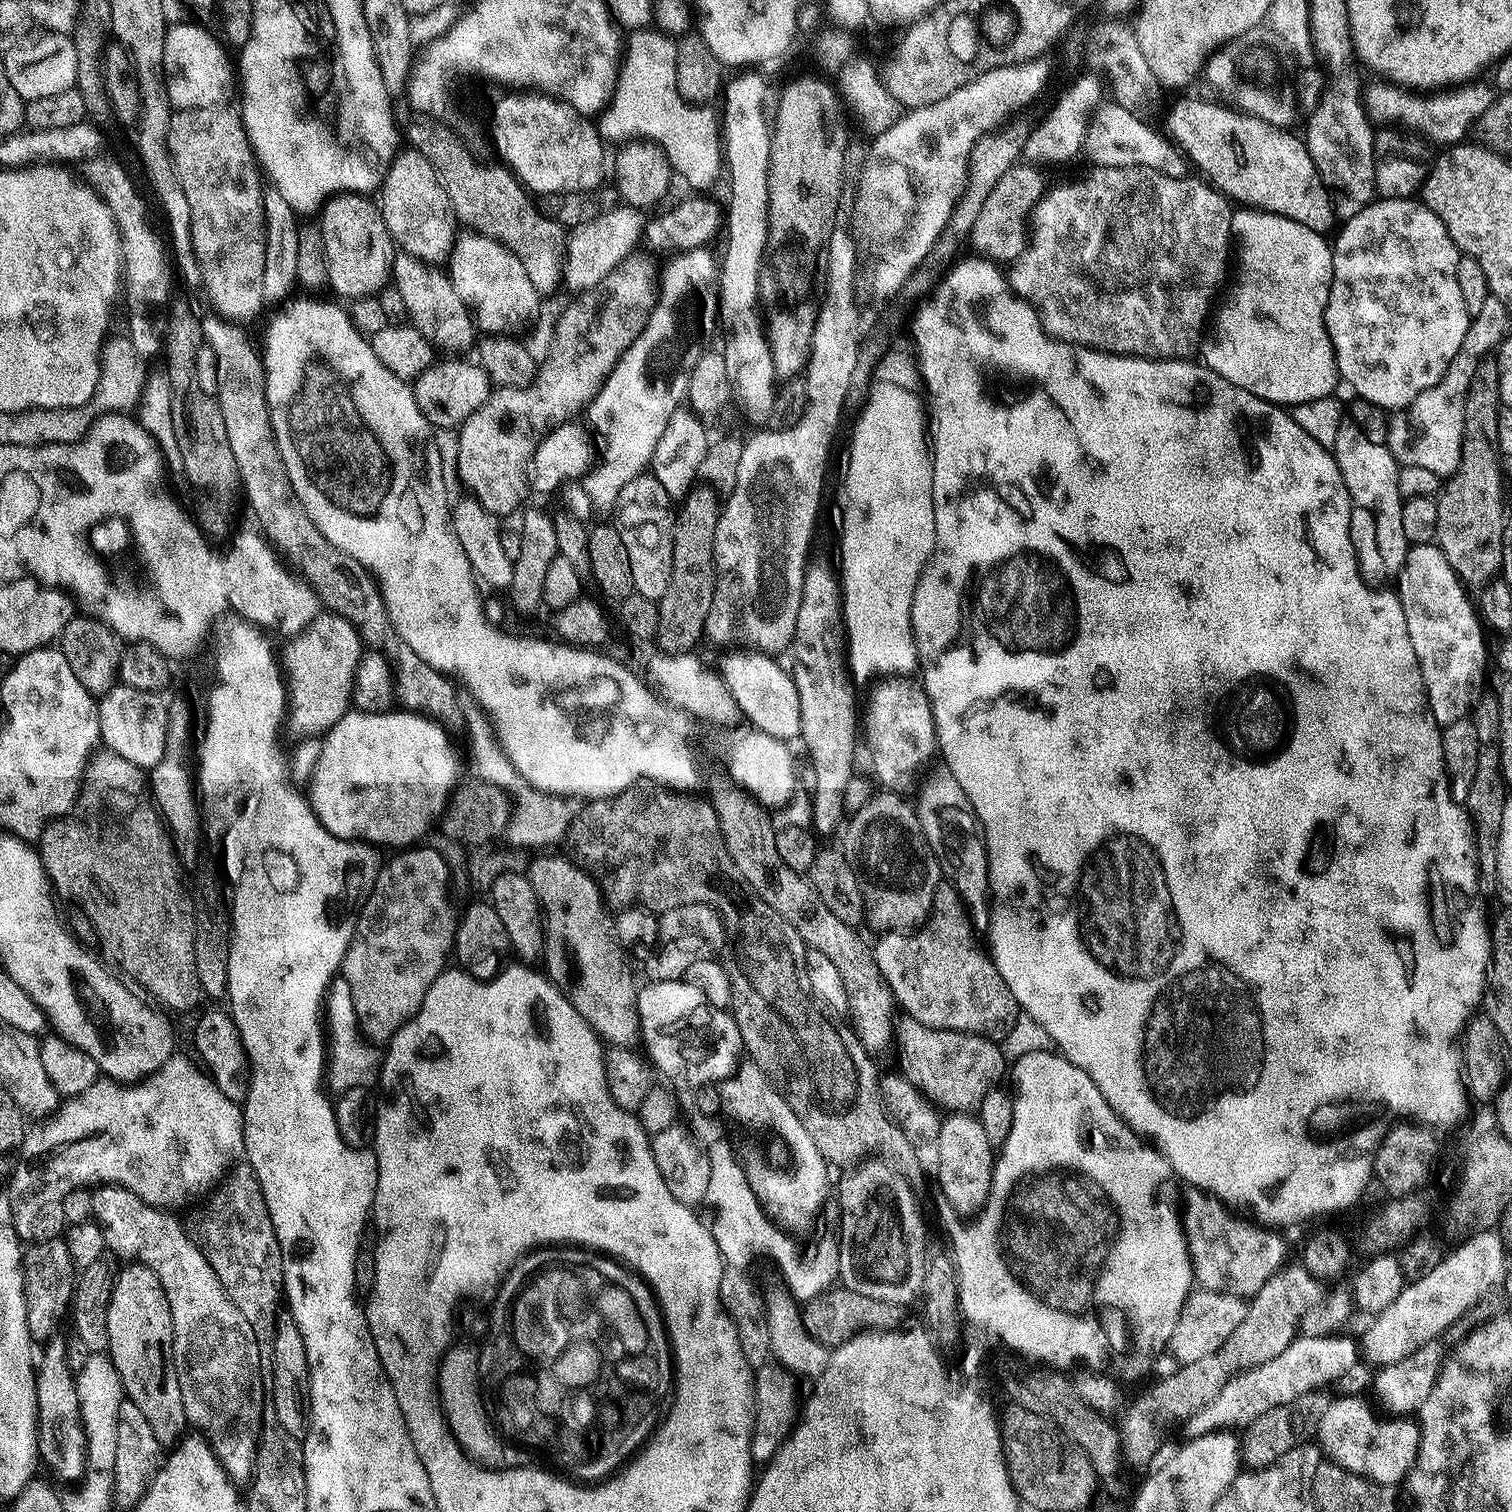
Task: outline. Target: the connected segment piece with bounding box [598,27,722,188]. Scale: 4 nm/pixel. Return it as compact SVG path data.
M651 27L627 33L616 89L598 120L605 141L651 142L663 152L668 167L692 188L708 188L722 176L722 135L717 113L703 104L690 104L678 90L677 41Z

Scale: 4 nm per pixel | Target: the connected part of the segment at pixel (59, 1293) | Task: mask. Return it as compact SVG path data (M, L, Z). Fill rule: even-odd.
M67 1239L36 1242L33 1248L23 1253L24 1258L24 1293L28 1307L28 1325L33 1341L44 1342L53 1335L52 1327L60 1315L65 1315L72 1301L74 1285L78 1279L78 1269L68 1249Z

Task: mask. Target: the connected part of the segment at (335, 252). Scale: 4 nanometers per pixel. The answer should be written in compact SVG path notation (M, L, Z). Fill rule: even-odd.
M337 192L324 201L318 223L328 267L327 287L347 298L376 296L389 283L394 255L392 236L386 230L377 201L364 194Z

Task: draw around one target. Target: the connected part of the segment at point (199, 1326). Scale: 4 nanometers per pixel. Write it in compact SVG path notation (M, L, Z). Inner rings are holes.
M120 1185L103 1186L92 1192L92 1215L104 1231L107 1251L125 1256L125 1261L144 1264L162 1282L162 1290L166 1290L166 1302L170 1302L170 1314L174 1322L172 1357L188 1421L202 1428L200 1430L205 1439L215 1449L221 1464L228 1469L228 1475L233 1481L240 1482L243 1476L245 1479L249 1475L254 1463L262 1409L266 1404L266 1380L260 1377L262 1361L254 1330L250 1330L250 1322L238 1314L234 1302L230 1302L224 1293L224 1287L218 1282L210 1262L206 1262L199 1243L193 1237L192 1240L188 1237L187 1230L172 1217L175 1215L171 1211L142 1202L142 1198Z

